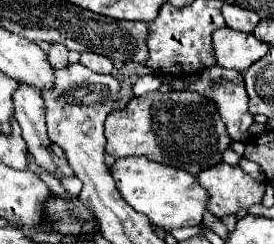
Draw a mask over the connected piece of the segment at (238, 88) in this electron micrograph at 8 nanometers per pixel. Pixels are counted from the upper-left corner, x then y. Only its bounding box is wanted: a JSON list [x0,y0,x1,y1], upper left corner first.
[191,68,253,140]

